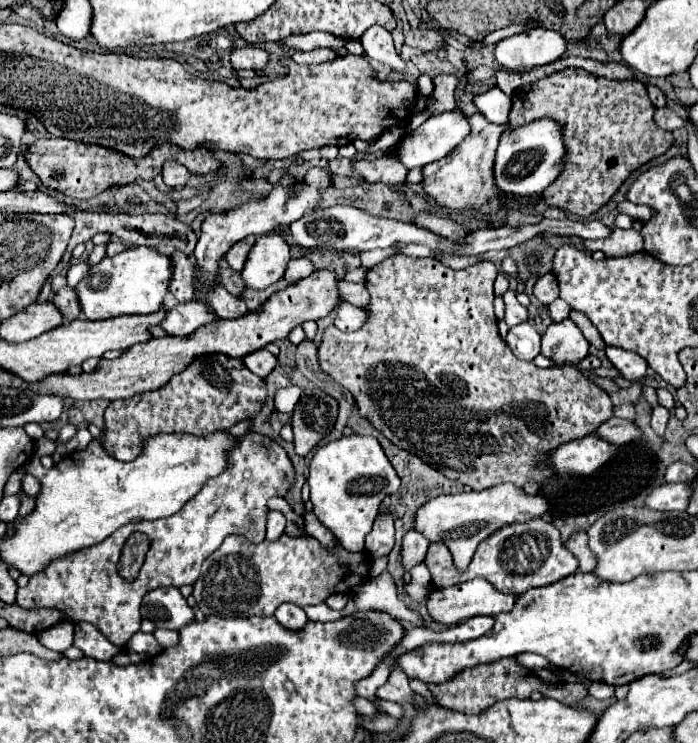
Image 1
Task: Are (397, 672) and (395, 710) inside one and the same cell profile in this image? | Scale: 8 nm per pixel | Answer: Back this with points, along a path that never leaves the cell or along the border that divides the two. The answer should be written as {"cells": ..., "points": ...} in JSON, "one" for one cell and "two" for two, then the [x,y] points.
{"cells":"two","points":[[376,696],[379,696],[384,700],[389,700],[401,704]]}

